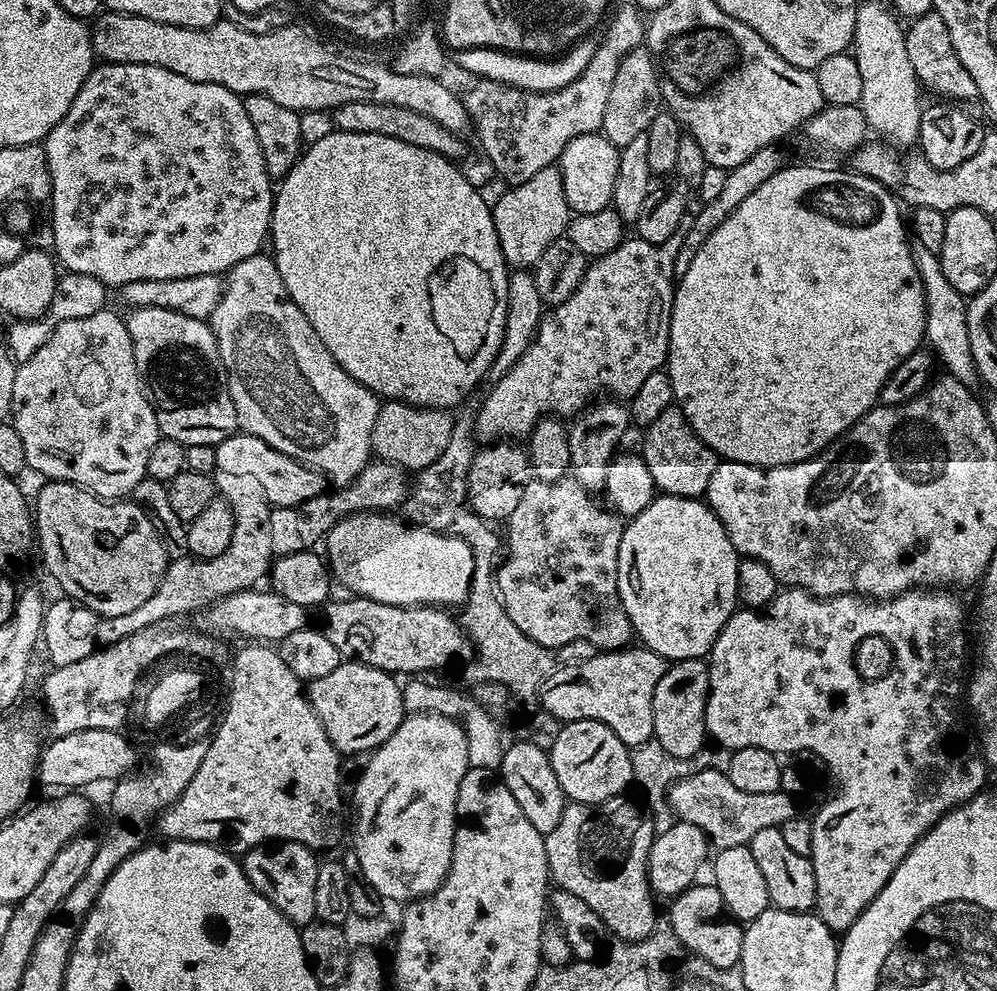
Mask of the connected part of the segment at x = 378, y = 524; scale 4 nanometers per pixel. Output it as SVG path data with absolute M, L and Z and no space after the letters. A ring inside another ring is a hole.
M387 511L379 512L355 512L352 516L342 517L335 526L326 534L328 540L328 552L326 551L326 563L335 579L343 587L351 590L356 596L364 596L367 600L382 602L386 606L402 606L403 608L419 608L421 606L452 606L448 604L463 605L468 599L468 591L472 585L474 574L474 554L472 547L461 536L435 532L433 528L424 528L421 524L413 524L399 515L389 514Z

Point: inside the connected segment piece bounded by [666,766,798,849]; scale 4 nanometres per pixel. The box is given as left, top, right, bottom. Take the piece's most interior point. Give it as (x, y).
(707, 799)

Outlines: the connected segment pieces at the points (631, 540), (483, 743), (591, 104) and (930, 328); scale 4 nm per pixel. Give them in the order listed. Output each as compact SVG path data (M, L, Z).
M657 495L642 514L625 523L622 542L618 546L618 594L639 643L669 662L707 657L722 626L726 626L732 613L737 611L741 559L722 522L718 522L703 499Z
M412 678L402 686L403 704L408 712L434 712L443 716L457 719L464 727L467 738L467 758L471 767L478 769L490 769L497 771L501 760L504 757L506 747L505 740L495 722L497 720L493 713L485 709L477 702L473 695L452 688L450 686L440 686L430 682L424 682L422 678Z
M628 2L628 4L621 3L617 7L617 14L615 15L615 27L611 27L612 33L608 36L608 39L604 41L603 47L600 48L598 54L594 54L594 58L590 60L590 64L586 66L580 77L575 78L574 82L570 82L569 85L562 86L556 92L532 92L530 89L522 89L516 85L503 84L502 82L477 79L475 81L476 85L469 90L468 93L463 93L462 99L464 101L464 108L468 111L468 118L471 127L474 129L476 127L476 136L480 139L480 144L484 147L484 152L488 155L488 160L492 163L492 168L505 180L505 185L511 186L513 184L521 184L522 182L529 181L530 178L534 177L535 174L542 169L546 169L555 165L561 156L562 150L573 140L574 137L581 136L582 134L590 134L591 132L600 132L600 127L602 126L602 118L606 118L606 102L610 102L610 89L614 78L618 75L618 66L622 66L622 62L626 58L626 54L630 54L635 48L641 47L642 41L646 36L646 20L643 16L641 9L637 8L635 3Z
M912 244L914 266L918 270L924 291L926 306L926 322L924 338L927 347L934 353L935 359L944 363L943 371L947 375L958 378L962 386L975 389L981 383L980 371L976 368L974 354L970 350L970 334L968 333L968 305L966 298L954 286L950 286L946 274L942 274L942 262L939 255L921 244Z

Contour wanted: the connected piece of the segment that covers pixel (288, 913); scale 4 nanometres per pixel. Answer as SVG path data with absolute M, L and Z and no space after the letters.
M282 840L261 844L258 848L252 848L243 853L242 863L246 878L278 910L282 910L284 917L294 925L303 926L316 920L314 910L314 886L318 882L318 870L320 864L316 860L317 853L311 848L302 846L298 842Z

